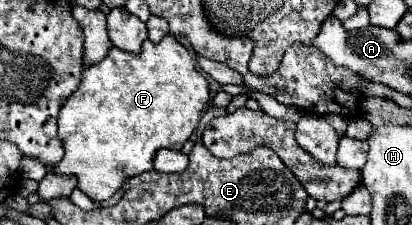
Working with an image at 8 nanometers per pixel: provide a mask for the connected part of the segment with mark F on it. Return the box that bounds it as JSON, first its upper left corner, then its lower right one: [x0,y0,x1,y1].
[51,35,209,201]

